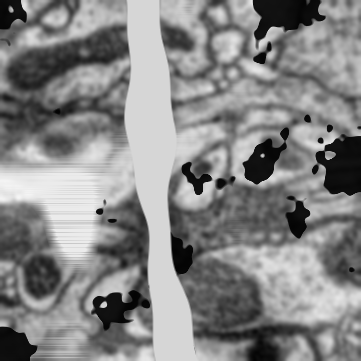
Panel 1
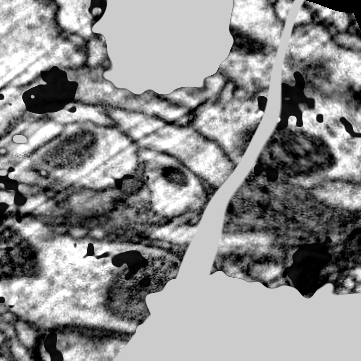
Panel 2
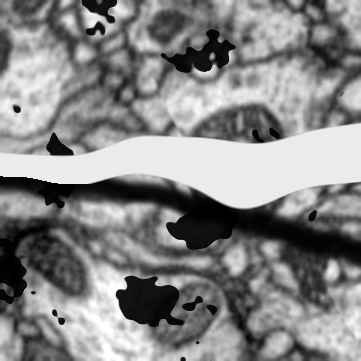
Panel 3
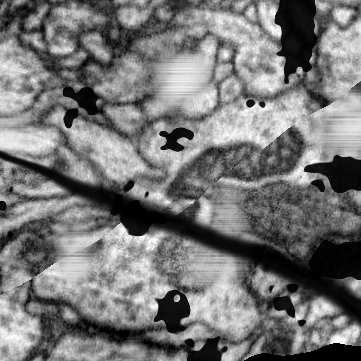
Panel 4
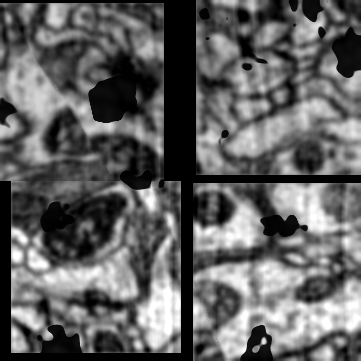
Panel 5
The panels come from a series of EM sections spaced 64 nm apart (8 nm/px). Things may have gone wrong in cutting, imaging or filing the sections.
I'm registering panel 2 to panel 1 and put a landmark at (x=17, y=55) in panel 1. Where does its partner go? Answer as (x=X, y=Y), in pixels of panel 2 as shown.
(x=334, y=54)

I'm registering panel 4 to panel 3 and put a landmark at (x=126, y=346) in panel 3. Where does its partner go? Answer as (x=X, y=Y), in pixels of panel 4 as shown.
(x=125, y=283)

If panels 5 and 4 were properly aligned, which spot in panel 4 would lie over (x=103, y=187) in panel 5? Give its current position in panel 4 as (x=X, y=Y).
(x=260, y=230)

